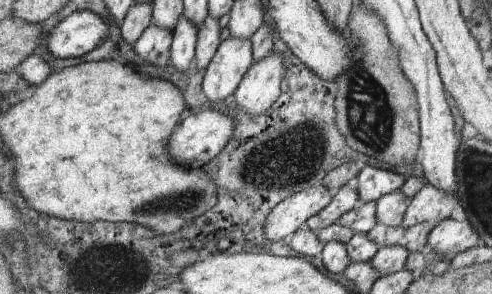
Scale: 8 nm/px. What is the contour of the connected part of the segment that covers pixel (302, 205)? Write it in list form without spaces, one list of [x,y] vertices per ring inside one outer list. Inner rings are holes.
[[[322,183],[316,184],[304,191],[298,191],[296,195],[284,199],[274,210],[271,211],[272,219],[268,219],[268,239],[270,241],[285,241],[296,233],[310,217],[322,211],[332,201],[332,193],[328,191],[328,187],[324,187]]]

